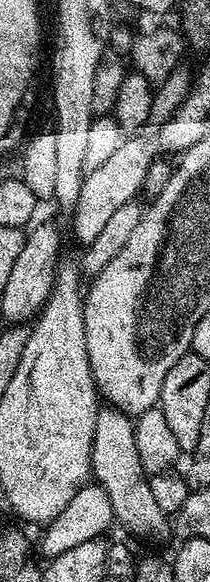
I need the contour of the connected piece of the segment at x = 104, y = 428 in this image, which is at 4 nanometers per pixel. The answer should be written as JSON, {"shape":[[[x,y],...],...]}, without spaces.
{"shape":[[[101,407],[94,422],[94,446],[92,447],[92,476],[106,490],[110,498],[112,519],[121,524],[132,536],[149,540],[152,544],[164,544],[174,536],[174,524],[170,514],[158,506],[150,490],[150,477],[144,471],[142,458],[138,454],[136,425],[133,417],[120,408]]]}

